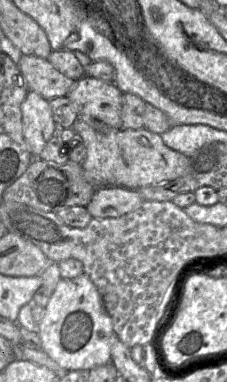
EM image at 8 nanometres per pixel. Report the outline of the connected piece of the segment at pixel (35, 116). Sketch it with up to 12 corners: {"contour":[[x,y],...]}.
{"contour":[[28,91],[21,104],[25,142],[39,159],[57,133],[49,101]]}

